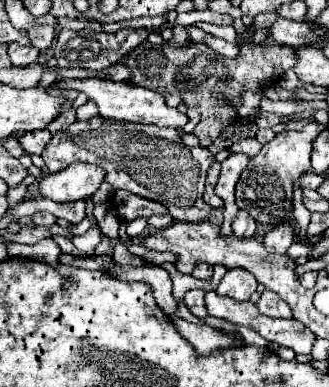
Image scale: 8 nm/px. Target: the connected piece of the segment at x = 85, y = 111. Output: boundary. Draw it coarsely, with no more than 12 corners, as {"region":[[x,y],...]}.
{"region":[[91,100],[76,110],[77,120],[85,121],[98,114]]}

